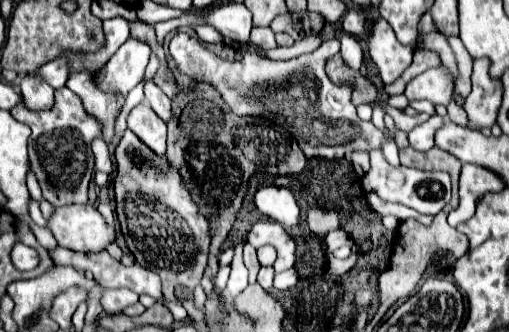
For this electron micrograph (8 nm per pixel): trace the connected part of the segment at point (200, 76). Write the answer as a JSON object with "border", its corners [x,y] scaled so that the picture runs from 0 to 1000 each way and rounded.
{"border":[[[350,99],[334,123],[334,166],[342,172],[350,208],[385,244],[417,250],[464,346],[574,346],[585,383],[582,419],[605,479],[668,479],[699,449],[727,455],[735,443],[747,443],[754,419],[754,401],[747,401],[727,364],[711,364],[699,346],[699,322],[688,304],[695,256],[660,256],[640,226],[637,190],[664,154],[668,111],[652,111],[637,123],[621,154],[566,184],[530,184],[479,160],[475,184],[452,190],[409,154],[397,123],[377,105]]]}

